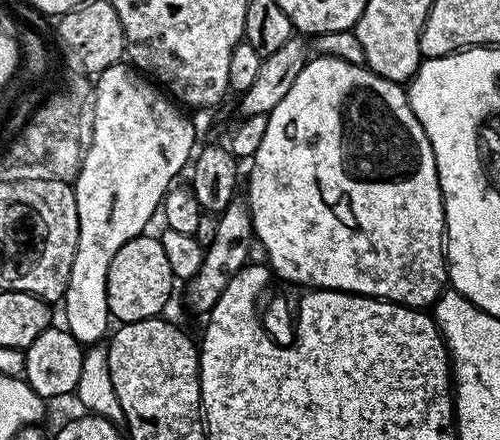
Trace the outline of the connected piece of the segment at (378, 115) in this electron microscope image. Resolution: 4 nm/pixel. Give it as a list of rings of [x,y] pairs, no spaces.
[[[316,55],[294,79],[290,91],[286,91],[282,103],[267,114],[266,135],[258,143],[258,151],[250,158],[252,170],[248,173],[248,210],[252,216],[255,240],[266,247],[268,265],[277,278],[293,281],[308,289],[337,289],[343,293],[357,293],[363,297],[379,297],[411,309],[427,310],[435,306],[437,299],[449,284],[448,263],[444,255],[444,200],[438,183],[438,167],[434,163],[434,151],[422,123],[414,115],[408,102],[405,86],[398,81],[382,79],[364,65],[346,63],[337,57]]]

